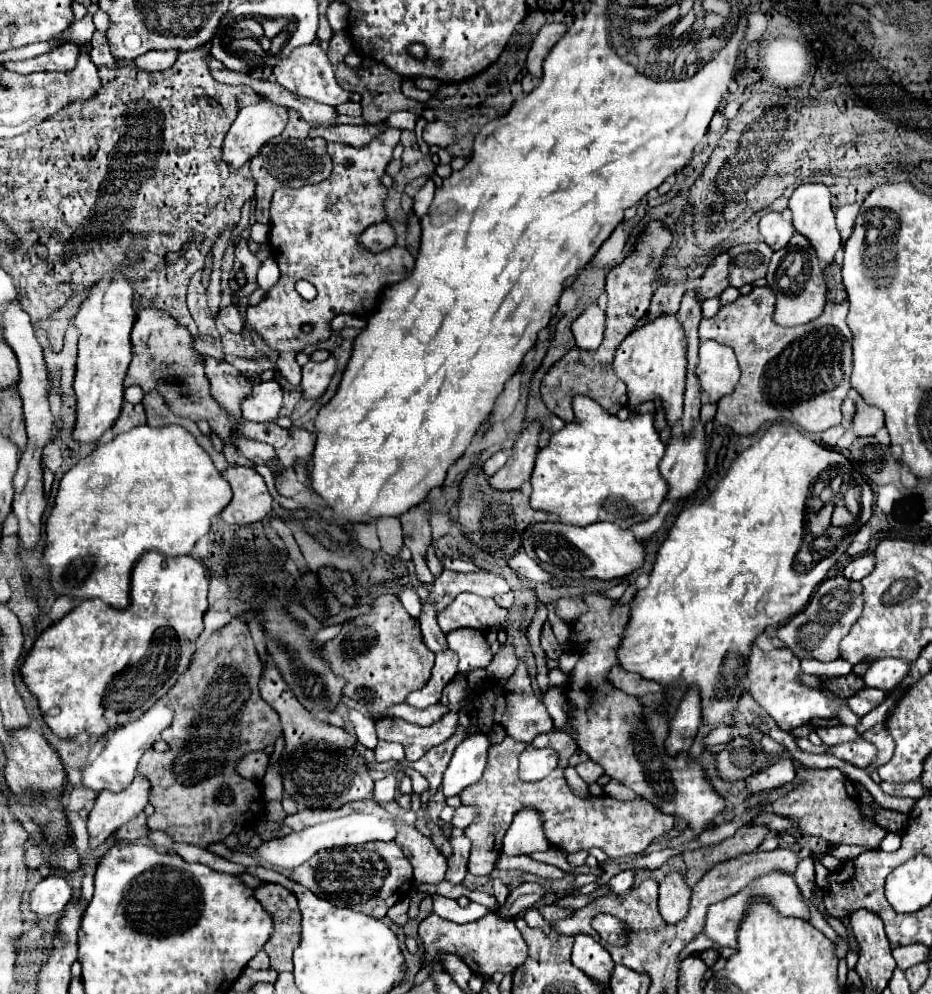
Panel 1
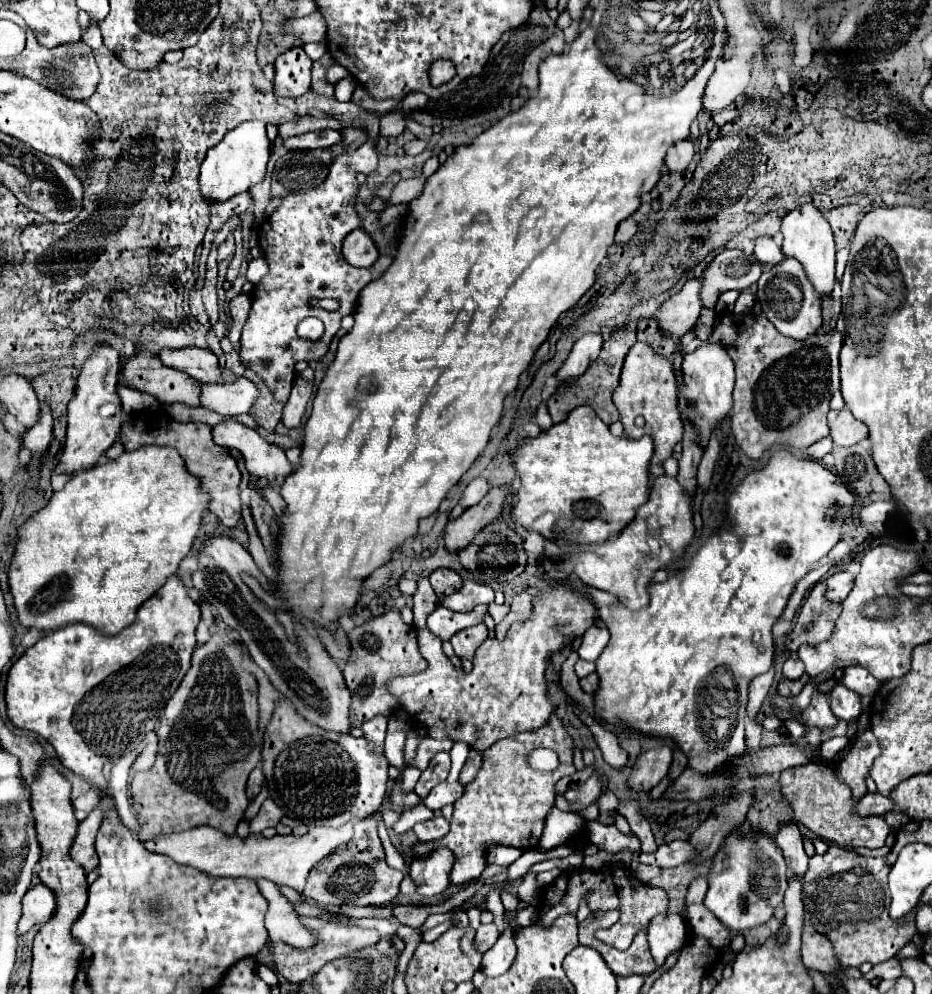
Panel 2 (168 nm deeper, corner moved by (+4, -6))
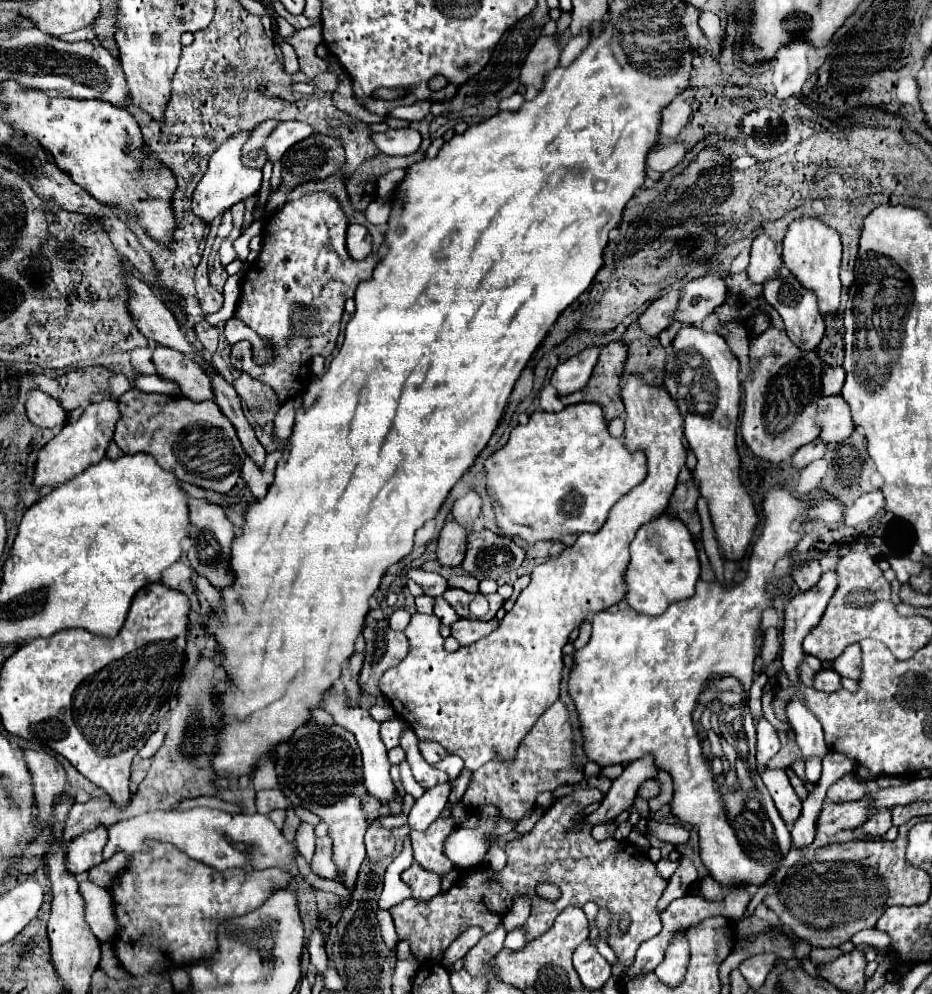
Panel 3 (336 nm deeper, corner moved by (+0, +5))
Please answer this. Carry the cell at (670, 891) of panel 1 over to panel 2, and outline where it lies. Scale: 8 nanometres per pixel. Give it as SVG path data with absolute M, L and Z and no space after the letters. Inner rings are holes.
M667 913L657 915L649 925L649 947L655 959L657 971L663 967L665 959L679 951L687 943L687 925L681 915Z

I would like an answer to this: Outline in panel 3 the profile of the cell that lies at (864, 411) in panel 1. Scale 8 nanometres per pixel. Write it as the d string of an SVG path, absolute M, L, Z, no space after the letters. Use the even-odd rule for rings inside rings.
M827 396L819 400L819 438L825 442L843 442L855 430L849 404L841 396Z

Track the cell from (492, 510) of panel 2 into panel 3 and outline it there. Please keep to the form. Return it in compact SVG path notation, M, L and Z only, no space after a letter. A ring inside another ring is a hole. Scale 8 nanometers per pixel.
M447 516L437 544L439 562L445 566L457 566L463 562L465 552L467 552L467 530L451 516Z

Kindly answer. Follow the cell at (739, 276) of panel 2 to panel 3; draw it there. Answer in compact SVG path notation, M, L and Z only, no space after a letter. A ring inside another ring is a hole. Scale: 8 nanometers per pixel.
M707 274L685 284L675 318L689 324L701 324L727 298L727 280L733 274Z

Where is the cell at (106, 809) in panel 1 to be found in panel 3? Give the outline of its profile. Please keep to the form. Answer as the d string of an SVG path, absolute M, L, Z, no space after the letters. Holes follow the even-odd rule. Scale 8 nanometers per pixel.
M101 824L95 830L83 832L73 838L67 846L67 870L73 874L83 874L89 868L103 862L101 852L107 842L107 828Z

